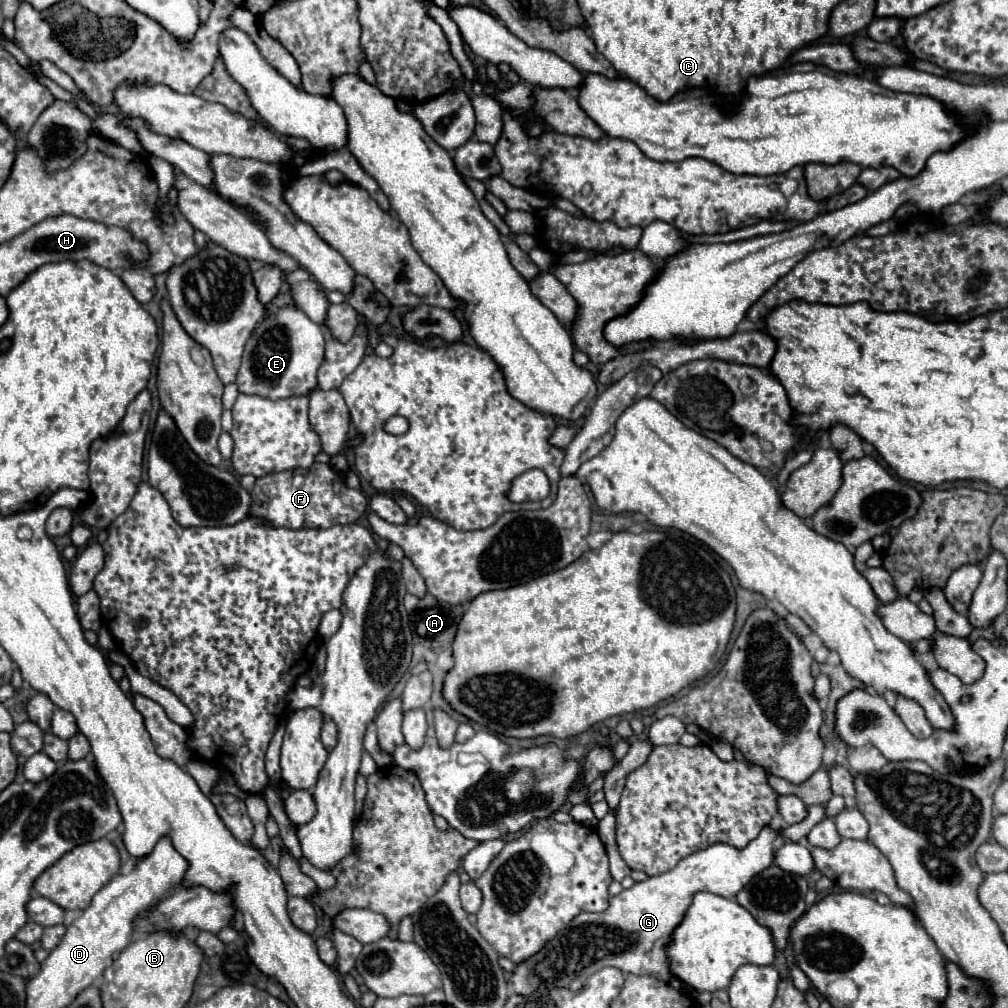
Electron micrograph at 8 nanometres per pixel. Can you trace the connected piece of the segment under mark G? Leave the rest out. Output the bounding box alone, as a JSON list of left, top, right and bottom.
[509,827,777,995]

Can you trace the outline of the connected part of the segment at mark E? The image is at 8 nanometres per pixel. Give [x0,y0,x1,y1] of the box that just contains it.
[235,307,325,401]

